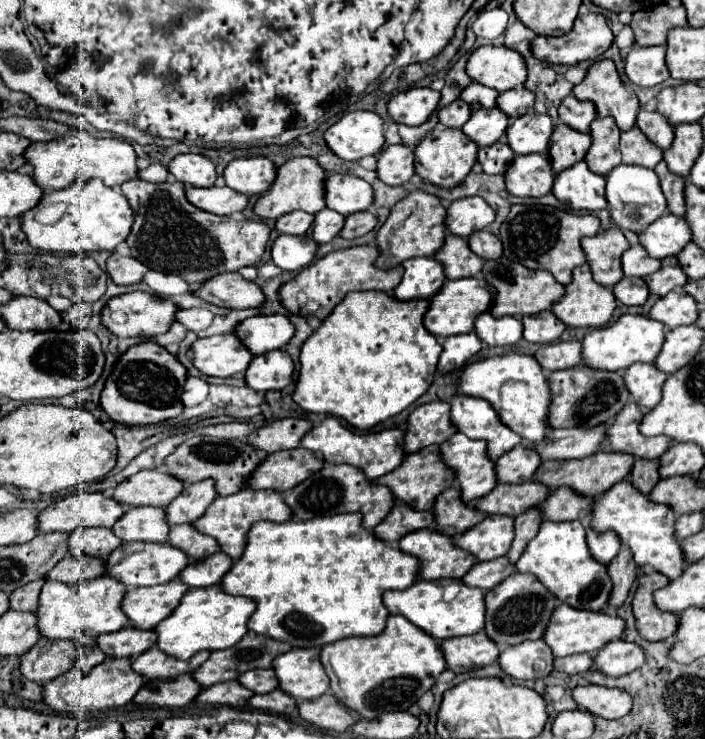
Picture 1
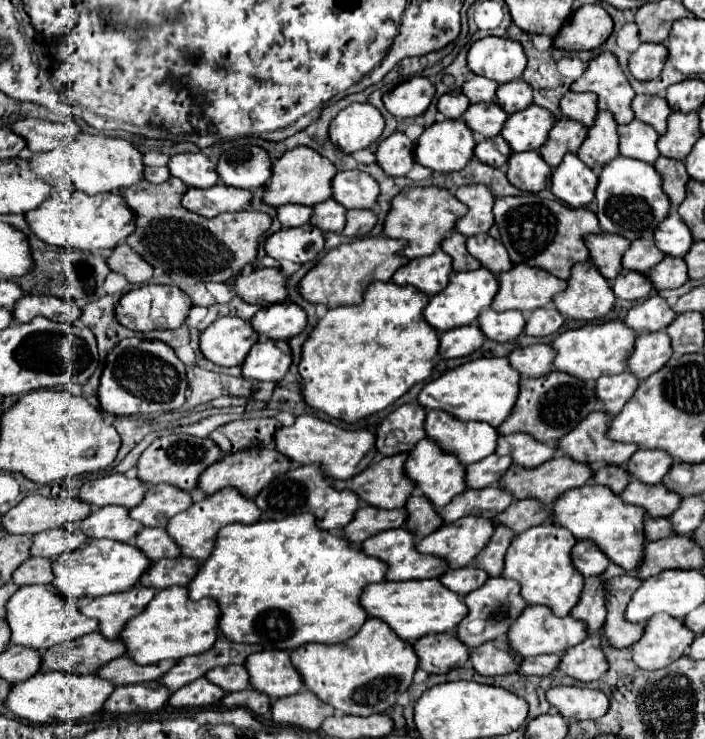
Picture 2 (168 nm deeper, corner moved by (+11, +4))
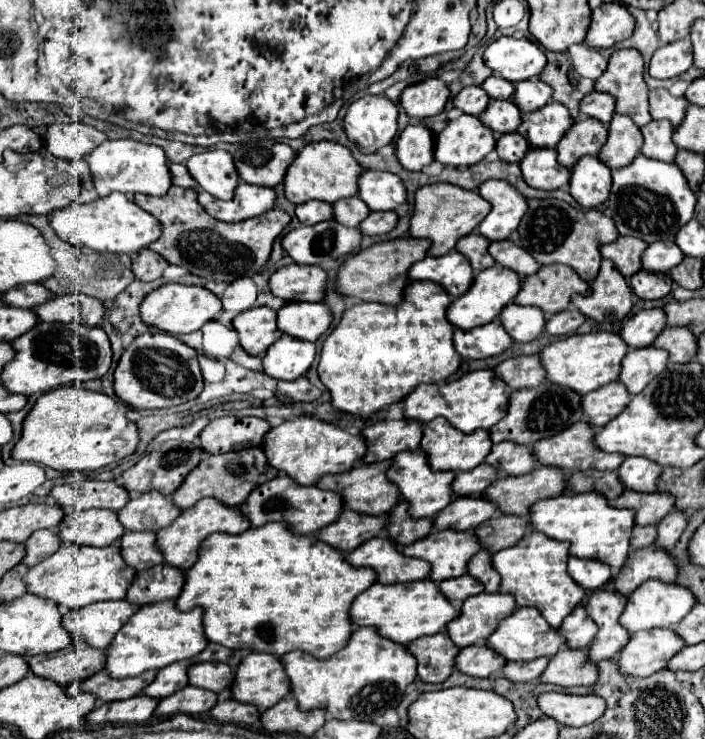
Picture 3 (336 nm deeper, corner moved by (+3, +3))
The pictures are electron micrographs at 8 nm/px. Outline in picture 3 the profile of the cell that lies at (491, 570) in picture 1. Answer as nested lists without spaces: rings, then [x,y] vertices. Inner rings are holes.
[[[462,575],[462,577],[456,577],[456,579],[448,579],[448,581],[442,581],[440,585],[440,591],[450,599],[450,601],[464,601],[472,595],[478,595],[484,591],[484,585],[480,585],[480,581],[476,581],[474,577],[470,575]]]

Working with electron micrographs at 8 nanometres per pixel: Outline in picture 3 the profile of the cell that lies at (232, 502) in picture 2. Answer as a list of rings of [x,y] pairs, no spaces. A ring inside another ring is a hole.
[[[200,499],[196,505],[182,511],[168,527],[156,531],[156,547],[164,555],[164,563],[168,563],[180,571],[188,571],[188,567],[192,567],[196,561],[196,553],[198,553],[200,541],[204,541],[204,537],[208,537],[212,533],[236,535],[236,533],[244,533],[248,527],[250,527],[250,523],[240,515],[238,509],[230,509],[216,499]]]

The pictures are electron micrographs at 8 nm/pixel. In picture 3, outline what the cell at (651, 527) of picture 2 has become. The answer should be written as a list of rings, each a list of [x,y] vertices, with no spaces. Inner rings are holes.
[[[654,525],[632,529],[632,549],[654,545],[654,541],[656,541],[656,527]]]

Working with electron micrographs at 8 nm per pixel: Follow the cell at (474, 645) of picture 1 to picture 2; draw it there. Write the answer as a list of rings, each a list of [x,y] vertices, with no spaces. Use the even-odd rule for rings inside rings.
[[[456,632],[422,636],[414,642],[414,650],[420,658],[420,668],[428,674],[446,674],[470,660],[470,648],[462,644]]]

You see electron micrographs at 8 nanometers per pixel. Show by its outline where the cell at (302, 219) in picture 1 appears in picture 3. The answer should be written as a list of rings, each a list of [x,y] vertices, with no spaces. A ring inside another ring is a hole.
[[[308,201],[296,207],[296,217],[302,225],[316,225],[332,217],[332,205],[324,201]]]

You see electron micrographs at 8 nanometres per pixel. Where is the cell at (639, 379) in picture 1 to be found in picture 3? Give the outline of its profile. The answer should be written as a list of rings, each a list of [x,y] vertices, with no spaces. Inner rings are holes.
[[[612,381],[592,393],[586,393],[582,397],[582,409],[588,425],[592,427],[606,425],[610,419],[614,419],[628,407],[630,399],[632,395],[620,381]]]

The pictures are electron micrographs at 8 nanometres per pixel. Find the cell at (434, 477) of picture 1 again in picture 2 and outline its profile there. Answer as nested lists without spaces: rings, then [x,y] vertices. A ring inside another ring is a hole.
[[[406,452],[384,456],[350,480],[334,480],[334,488],[348,488],[356,492],[360,500],[376,508],[404,508],[408,496],[412,496],[416,488],[416,484],[404,472],[406,458]]]

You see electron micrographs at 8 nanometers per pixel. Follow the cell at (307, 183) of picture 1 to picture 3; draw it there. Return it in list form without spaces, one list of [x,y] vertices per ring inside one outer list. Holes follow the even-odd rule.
[[[318,141],[308,143],[302,153],[298,153],[294,165],[288,169],[284,191],[288,201],[292,203],[306,203],[310,199],[320,199],[328,203],[336,203],[338,199],[356,195],[356,177],[362,173],[362,165],[354,159],[352,151],[334,141]]]

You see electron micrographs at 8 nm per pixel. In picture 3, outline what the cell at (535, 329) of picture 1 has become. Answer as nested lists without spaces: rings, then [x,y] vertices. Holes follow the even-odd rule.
[[[572,309],[572,311],[562,311],[562,313],[556,313],[548,319],[546,323],[546,331],[550,335],[570,335],[574,333],[582,323],[586,321],[586,317],[578,311],[578,309]]]

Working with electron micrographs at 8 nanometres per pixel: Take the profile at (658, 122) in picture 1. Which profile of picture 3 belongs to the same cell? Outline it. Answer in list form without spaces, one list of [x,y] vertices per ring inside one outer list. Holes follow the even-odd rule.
[[[654,89],[650,91],[650,113],[654,119],[668,119],[674,127],[684,119],[686,107],[688,107],[686,97],[674,97],[668,93],[668,89]]]

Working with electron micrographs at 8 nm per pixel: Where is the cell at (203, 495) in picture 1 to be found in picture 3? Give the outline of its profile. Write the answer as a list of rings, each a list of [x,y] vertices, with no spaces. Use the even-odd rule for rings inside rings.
[[[148,491],[144,495],[132,497],[116,515],[122,527],[128,531],[158,531],[168,527],[178,513],[180,511],[174,507],[170,497]]]

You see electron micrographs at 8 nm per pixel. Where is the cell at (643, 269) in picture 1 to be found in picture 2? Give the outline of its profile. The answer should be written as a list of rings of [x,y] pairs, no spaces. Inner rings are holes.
[[[634,240],[622,256],[622,268],[646,274],[662,258],[664,254],[654,246],[652,240]]]

